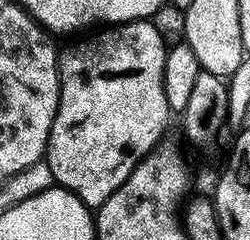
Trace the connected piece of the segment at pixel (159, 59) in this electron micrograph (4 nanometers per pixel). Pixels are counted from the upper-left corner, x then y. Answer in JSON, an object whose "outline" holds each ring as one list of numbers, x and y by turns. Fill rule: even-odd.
{"outline":[[150,21,116,25,96,34,100,33,101,35,96,35,93,39,84,39,81,43,76,43,73,47,63,48,60,51,60,104,58,105,58,117,54,117,54,129,50,133,46,156,46,161,54,173,57,184,70,194,77,195,90,209,99,209,102,205,106,205,106,201,110,201,110,197,114,197,114,193,118,193,118,189,122,189,126,185,130,173,134,173,136,166,151,151,155,151,157,147,161,146,163,139,160,138,163,137,164,130,168,127,168,118,170,118,166,89,164,88,166,57,170,47,169,44,162,41,162,33,158,33,158,29,154,29,154,25]]}

